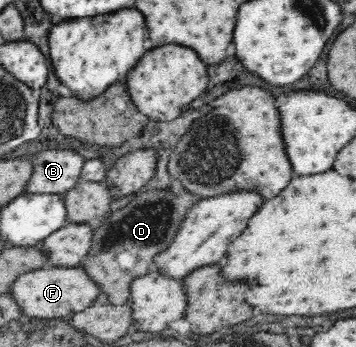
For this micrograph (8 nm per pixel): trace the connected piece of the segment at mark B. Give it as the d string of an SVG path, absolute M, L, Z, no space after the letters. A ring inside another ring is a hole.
M45 148L30 157L33 171L24 187L25 194L60 195L79 180L85 159L68 148Z

